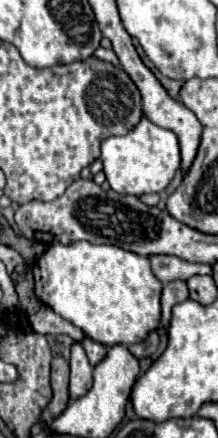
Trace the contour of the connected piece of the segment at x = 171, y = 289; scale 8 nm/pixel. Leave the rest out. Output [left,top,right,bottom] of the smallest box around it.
[162,280,188,326]

